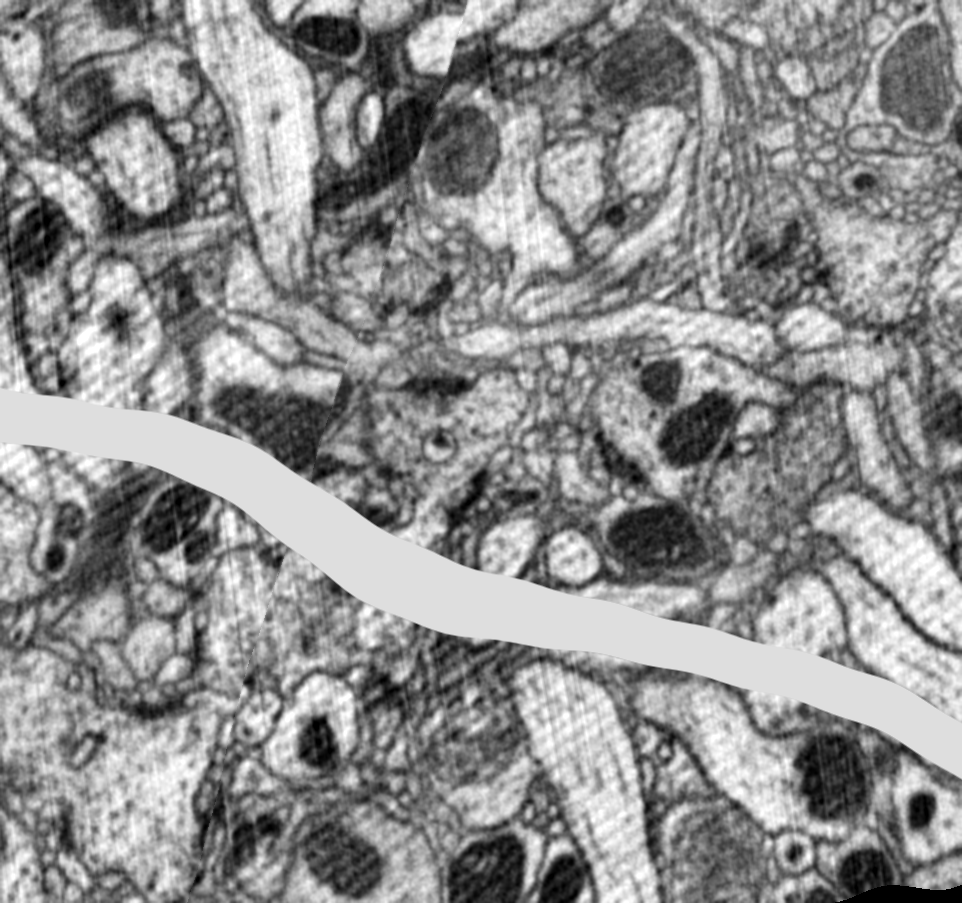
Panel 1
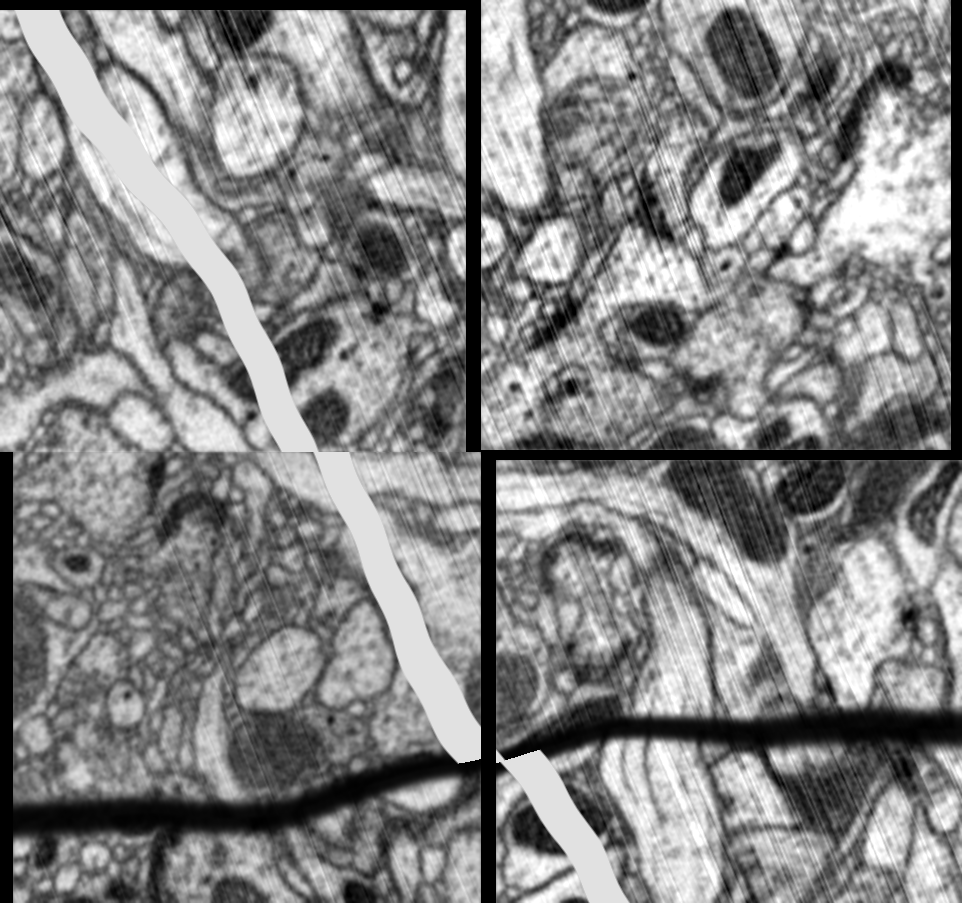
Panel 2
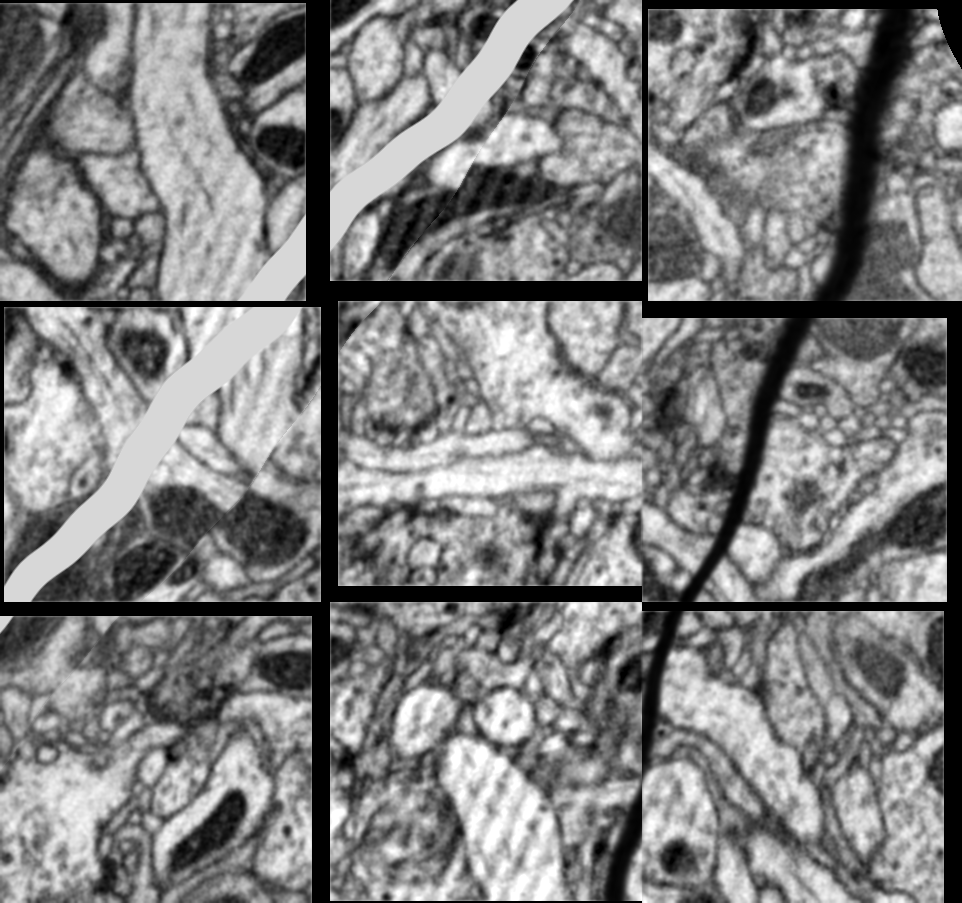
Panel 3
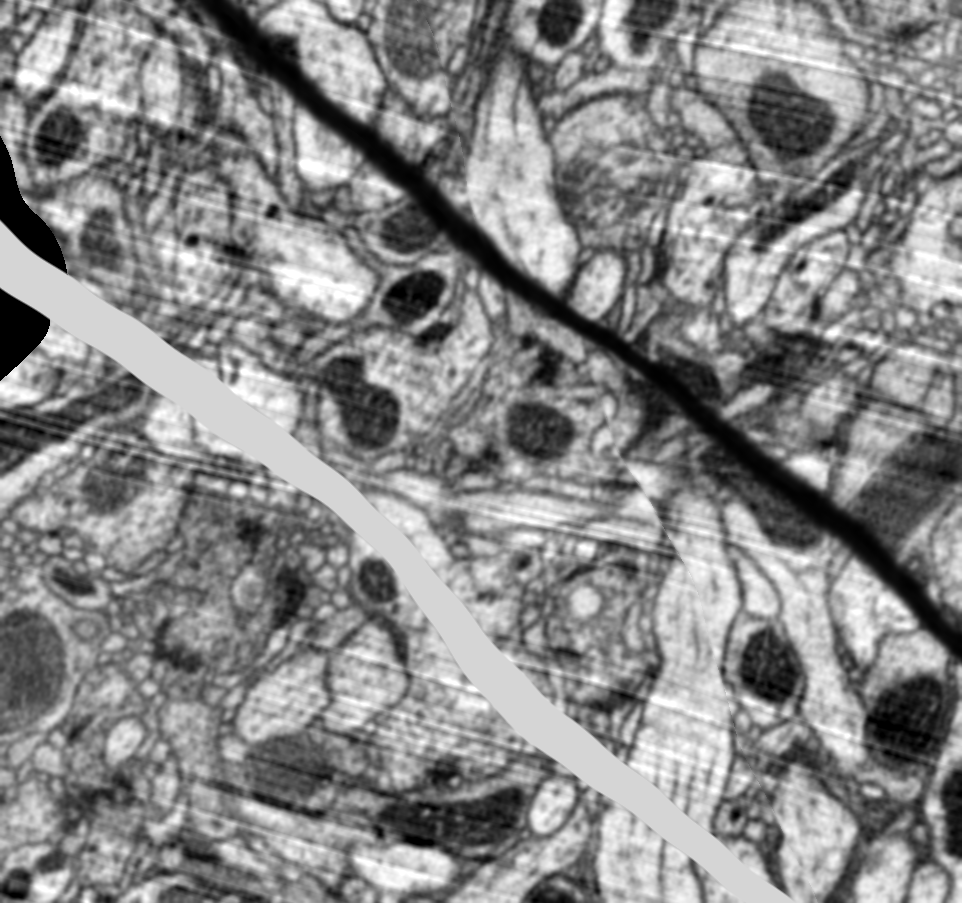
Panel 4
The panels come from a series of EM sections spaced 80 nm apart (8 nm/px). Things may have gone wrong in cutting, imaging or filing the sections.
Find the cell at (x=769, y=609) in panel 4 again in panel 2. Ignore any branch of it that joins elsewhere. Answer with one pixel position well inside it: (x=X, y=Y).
(x=715, y=586)

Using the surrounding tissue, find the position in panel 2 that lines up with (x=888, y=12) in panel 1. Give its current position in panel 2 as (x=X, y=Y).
(x=21, y=747)

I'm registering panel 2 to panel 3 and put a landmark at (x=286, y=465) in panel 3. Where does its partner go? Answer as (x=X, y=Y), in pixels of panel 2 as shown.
(x=681, y=543)

